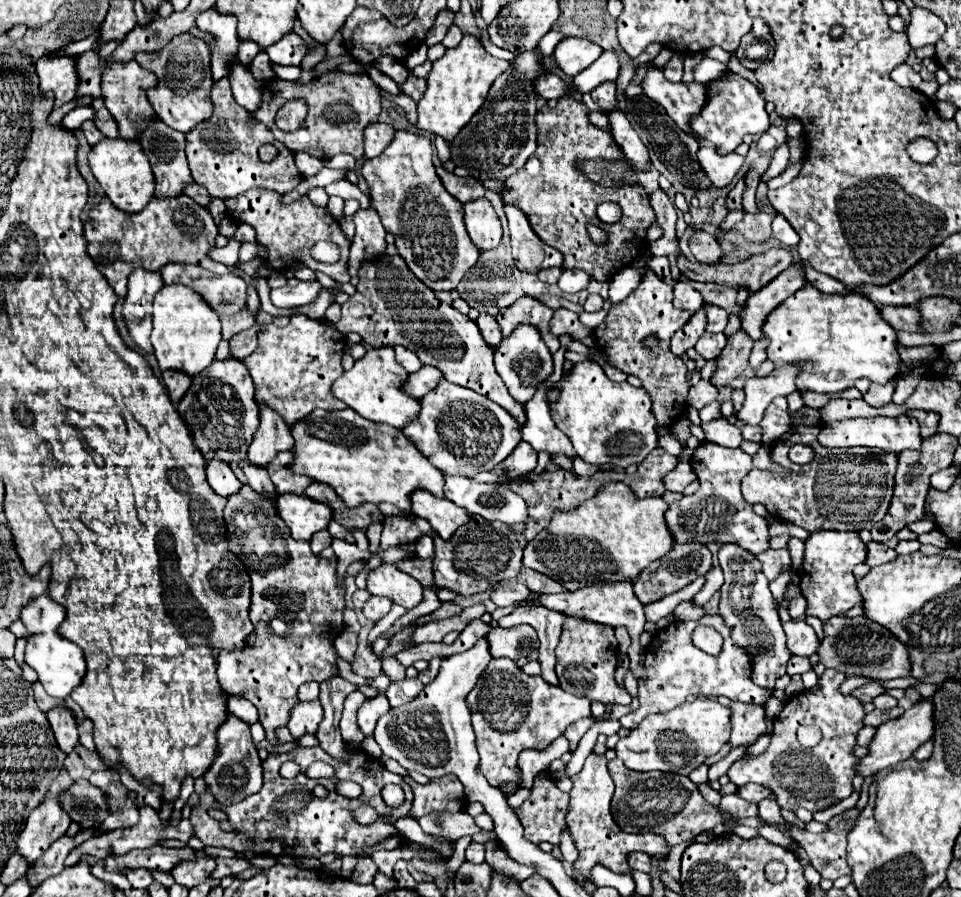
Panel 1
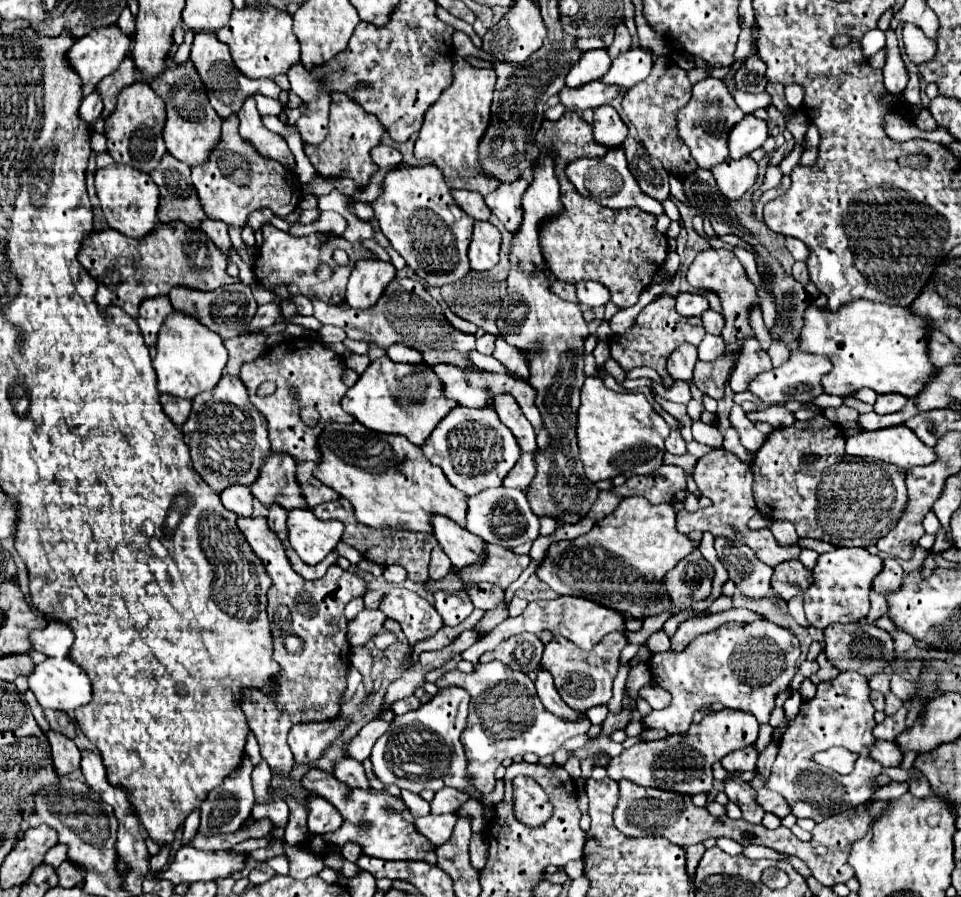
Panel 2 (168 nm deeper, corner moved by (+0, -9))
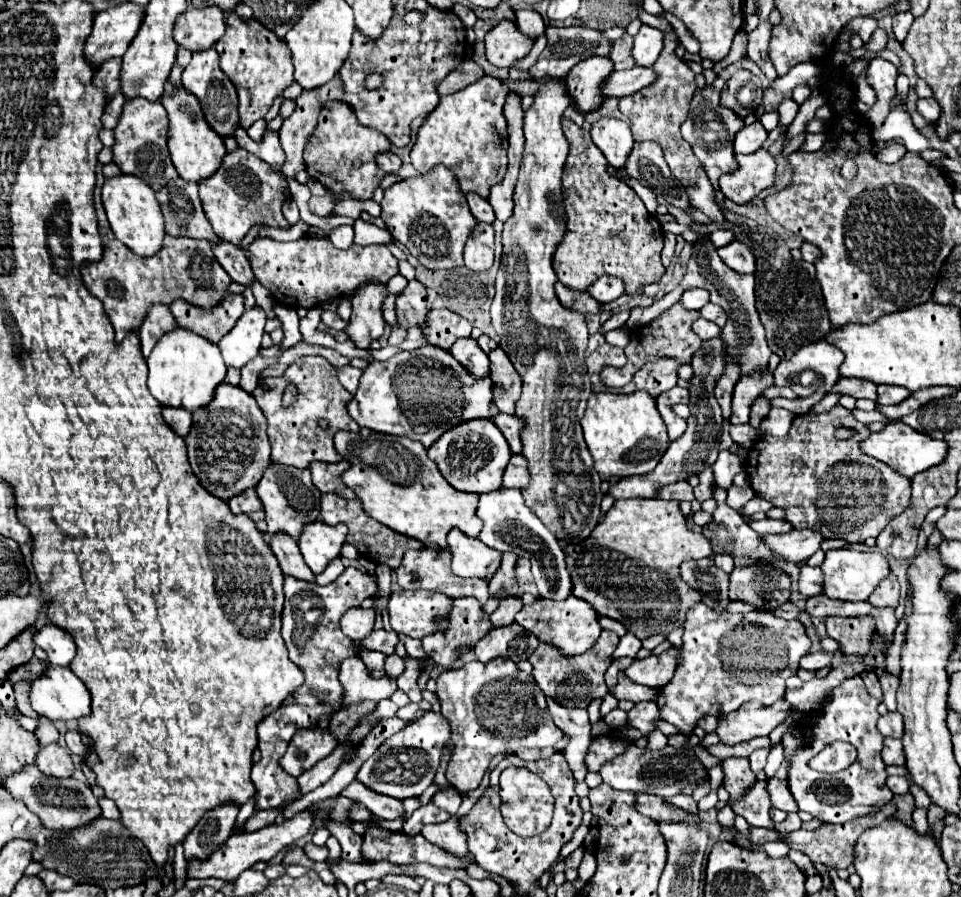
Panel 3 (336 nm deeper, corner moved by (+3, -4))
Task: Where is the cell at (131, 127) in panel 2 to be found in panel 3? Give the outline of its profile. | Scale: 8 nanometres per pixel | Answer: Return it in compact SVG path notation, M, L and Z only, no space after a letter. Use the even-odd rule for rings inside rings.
M144 98L128 100L124 104L124 112L120 116L118 126L114 128L116 144L114 144L114 162L122 170L122 174L132 174L142 178L156 192L164 188L170 180L178 178L178 172L170 160L166 138L168 138L168 114L160 102L152 104Z

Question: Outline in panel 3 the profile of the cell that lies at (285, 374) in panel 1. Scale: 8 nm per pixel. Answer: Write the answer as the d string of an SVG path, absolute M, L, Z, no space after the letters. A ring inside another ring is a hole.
M304 356L298 362L292 362L288 370L280 378L266 378L264 380L270 390L256 388L254 398L264 412L268 420L268 440L272 446L270 460L274 464L286 464L294 468L308 468L312 462L338 462L342 460L340 454L334 448L334 434L338 430L350 430L358 432L360 426L348 416L348 402L352 400L352 394L340 384L336 368L326 362L322 356ZM288 384L294 384L298 394L296 400L290 406L282 406L282 394L288 388ZM318 420L328 420L330 428L322 430L318 426Z

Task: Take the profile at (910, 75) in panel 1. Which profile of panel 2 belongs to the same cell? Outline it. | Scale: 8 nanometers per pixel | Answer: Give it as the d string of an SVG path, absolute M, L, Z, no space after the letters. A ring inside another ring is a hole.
M887 29L885 31L887 35L887 63L883 67L883 77L885 77L885 85L887 85L887 91L895 97L899 97L907 83L909 83L909 75L907 75L907 69L905 69L905 63L899 55L899 49L897 49L897 35L893 29Z

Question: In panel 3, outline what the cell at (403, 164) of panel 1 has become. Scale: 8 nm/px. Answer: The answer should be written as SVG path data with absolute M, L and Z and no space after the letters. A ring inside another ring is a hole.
M444 166L432 168L426 176L408 178L390 186L382 200L382 220L394 240L404 244L410 254L430 270L462 266L464 244L478 224L466 204L466 196L462 194L456 176Z

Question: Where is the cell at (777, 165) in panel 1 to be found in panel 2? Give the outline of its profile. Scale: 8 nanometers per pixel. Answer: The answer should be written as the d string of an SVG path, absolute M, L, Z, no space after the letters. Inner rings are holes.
M797 145L797 147L793 147L793 151L779 163L779 169L781 169L781 173L783 175L791 175L791 171L793 171L793 167L799 163L799 157L801 157L801 145Z

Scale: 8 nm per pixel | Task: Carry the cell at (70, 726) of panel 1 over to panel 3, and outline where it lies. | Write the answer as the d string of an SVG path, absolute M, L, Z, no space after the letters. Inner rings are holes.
M60 744L44 746L36 756L36 766L46 776L54 776L54 778L70 778L74 774L72 756L68 754L68 748Z

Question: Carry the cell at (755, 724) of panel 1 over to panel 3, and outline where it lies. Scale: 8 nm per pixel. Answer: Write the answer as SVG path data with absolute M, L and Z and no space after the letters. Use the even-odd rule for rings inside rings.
M726 758L722 768L724 768L724 788L728 790L732 800L742 798L744 792L756 782L748 758Z

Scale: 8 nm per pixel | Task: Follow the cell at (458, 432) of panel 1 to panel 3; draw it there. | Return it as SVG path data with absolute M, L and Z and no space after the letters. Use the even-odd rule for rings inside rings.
M470 420L468 424L460 424L460 428L452 428L428 448L428 456L438 464L440 474L446 482L460 492L494 492L502 486L502 474L510 460L508 442L500 436L496 424L492 420Z

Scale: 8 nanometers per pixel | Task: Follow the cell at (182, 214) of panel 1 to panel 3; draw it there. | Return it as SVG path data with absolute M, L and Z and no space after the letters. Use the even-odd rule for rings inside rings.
M164 238L164 248L148 258L138 260L134 252L128 252L124 244L112 240L104 248L102 262L82 266L82 278L86 288L102 300L104 310L114 324L116 344L124 340L128 332L136 332L148 314L152 304L172 304L174 300L186 300L192 306L210 310L220 304L232 278L220 268L212 246L206 240L184 240L184 238Z

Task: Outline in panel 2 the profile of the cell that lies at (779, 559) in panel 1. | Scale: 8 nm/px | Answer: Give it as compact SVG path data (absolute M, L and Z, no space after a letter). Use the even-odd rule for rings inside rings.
M797 559L783 561L777 567L773 567L771 587L785 601L795 597L801 587L809 587L809 585L811 585L811 571L807 571Z

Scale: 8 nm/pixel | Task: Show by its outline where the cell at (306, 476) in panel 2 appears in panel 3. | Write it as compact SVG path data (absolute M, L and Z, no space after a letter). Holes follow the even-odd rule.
M342 460L338 464L324 464L324 462L316 462L310 466L310 472L312 472L312 480L316 484L316 488L320 492L334 492L342 498L356 498L356 494L342 482L342 472L346 468L350 468L352 464L348 460Z

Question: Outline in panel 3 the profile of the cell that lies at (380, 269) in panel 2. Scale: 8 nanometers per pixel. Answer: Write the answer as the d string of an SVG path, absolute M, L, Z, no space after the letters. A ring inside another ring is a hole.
M364 284L364 288L356 288L356 296L352 298L352 316L348 326L344 328L348 340L356 344L356 348L368 350L374 340L380 340L384 334L384 318L382 318L382 300L386 296L386 286L382 284Z

